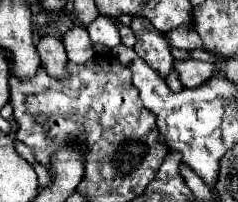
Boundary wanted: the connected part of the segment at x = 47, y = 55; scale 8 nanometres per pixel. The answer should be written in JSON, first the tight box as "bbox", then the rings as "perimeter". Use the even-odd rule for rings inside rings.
{"bbox":[35,35,67,79],"perimeter":[[[45,35],[39,39],[39,43],[35,47],[37,47],[37,53],[39,53],[41,63],[45,65],[47,73],[57,79],[63,79],[63,75],[67,75],[67,71],[65,71],[67,53],[65,53],[63,41],[53,39],[53,35]]]}

